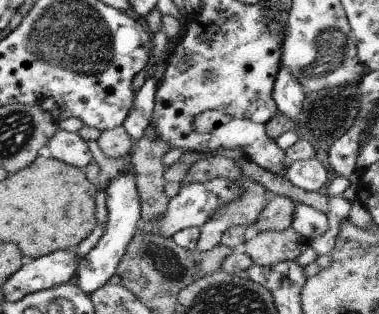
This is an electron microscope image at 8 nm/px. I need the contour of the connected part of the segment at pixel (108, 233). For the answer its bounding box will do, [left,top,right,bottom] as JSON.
[75,168,141,295]

